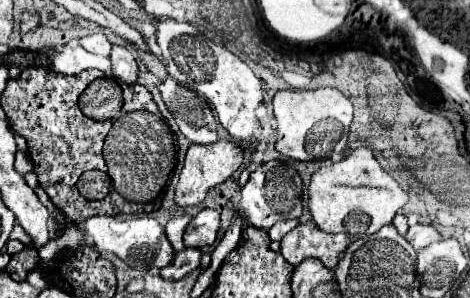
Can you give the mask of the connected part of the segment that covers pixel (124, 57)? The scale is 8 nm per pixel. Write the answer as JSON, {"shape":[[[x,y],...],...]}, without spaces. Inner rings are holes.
{"shape":[[[114,45],[112,53],[110,53],[110,61],[112,61],[112,77],[116,81],[136,83],[138,63],[136,63],[136,59],[134,59],[134,55],[132,55],[132,51],[128,47]]]}

